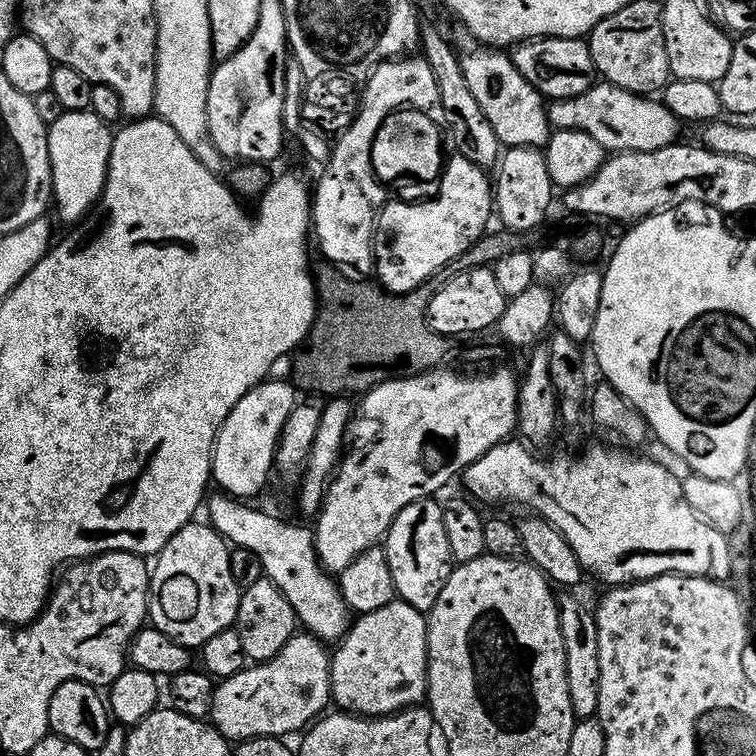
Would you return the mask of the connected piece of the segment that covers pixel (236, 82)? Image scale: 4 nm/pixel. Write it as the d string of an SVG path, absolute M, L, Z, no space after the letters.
M264 36L261 40L248 39L232 56L221 59L213 67L206 90L206 118L212 144L229 161L269 162L279 154L284 144L284 67L290 60L290 47L287 39L279 38Z

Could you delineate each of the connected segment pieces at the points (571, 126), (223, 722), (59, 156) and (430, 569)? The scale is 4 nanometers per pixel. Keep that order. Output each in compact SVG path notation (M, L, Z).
M593 83L585 92L577 96L551 101L546 108L549 125L556 130L582 130L586 134L590 134L590 138L594 138L594 142L598 142L612 154L617 152L649 152L650 150L658 150L662 146L677 143L679 136L676 135L682 128L682 121L659 99L631 92L616 84L599 83Z
M300 630L274 658L249 663L232 676L223 677L212 699L212 727L229 742L259 736L284 738L287 732L307 729L330 704L330 652L324 648L325 641Z
M88 108L82 111L61 111L59 118L47 127L47 152L52 198L54 204L57 204L56 210L59 216L64 221L70 222L69 224L77 223L91 211L104 188L113 137L111 129L108 130L108 128L109 125Z
M425 498L410 502L410 506L402 506L382 541L396 596L425 614L434 606L454 567L450 545L446 543L446 530L442 526L440 505L439 499Z

